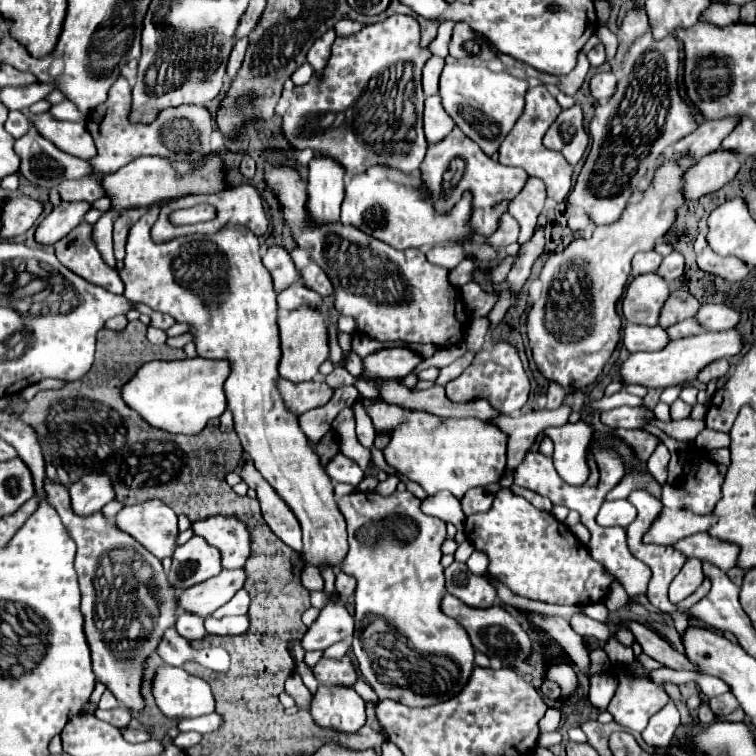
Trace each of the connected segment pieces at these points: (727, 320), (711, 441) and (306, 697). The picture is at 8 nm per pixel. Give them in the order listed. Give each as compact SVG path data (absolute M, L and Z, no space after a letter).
M701 305L695 319L707 331L723 331L739 323L739 313L727 305Z
M705 427L705 429L697 435L695 445L701 447L701 449L719 449L719 447L729 447L729 435Z
M297 673L287 679L285 691L295 699L297 707L307 707L307 709L309 709L309 703L311 703L311 699L313 699L313 695L309 693L309 689L305 687L305 683L301 681L301 677L299 677Z

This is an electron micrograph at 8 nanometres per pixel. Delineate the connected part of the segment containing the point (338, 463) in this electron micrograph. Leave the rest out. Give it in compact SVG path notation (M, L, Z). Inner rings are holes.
M337 453L327 465L325 465L327 475L331 477L331 481L335 483L349 483L349 485L359 485L361 479L365 477L365 473L359 469L359 465L351 459L347 459L345 455Z

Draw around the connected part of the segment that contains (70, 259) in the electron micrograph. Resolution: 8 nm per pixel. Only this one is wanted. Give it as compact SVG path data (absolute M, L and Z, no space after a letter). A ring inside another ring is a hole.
M79 223L67 237L55 243L55 255L59 263L63 263L69 271L83 277L85 281L105 287L111 293L121 295L123 283L119 279L117 269L105 265L95 241L93 241L93 225Z

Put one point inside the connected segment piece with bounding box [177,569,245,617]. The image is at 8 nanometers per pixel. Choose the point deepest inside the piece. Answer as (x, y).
(203, 599)

